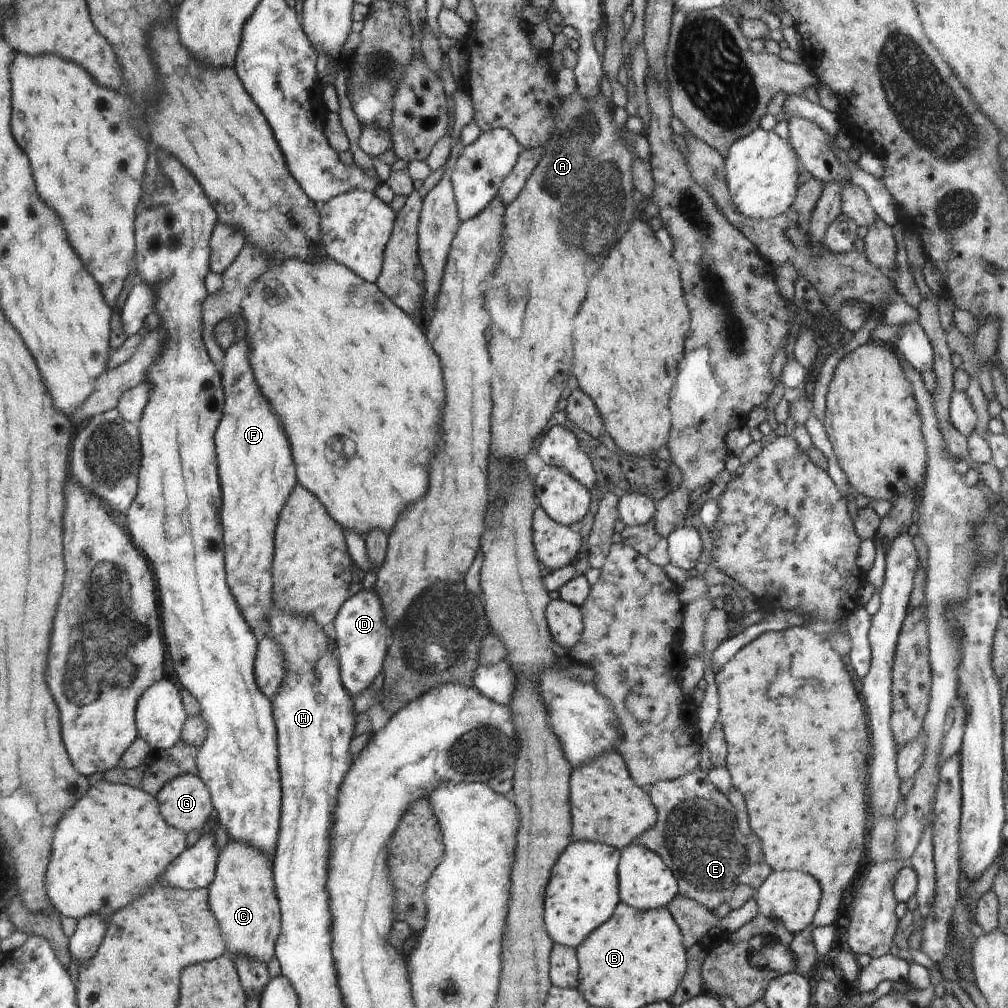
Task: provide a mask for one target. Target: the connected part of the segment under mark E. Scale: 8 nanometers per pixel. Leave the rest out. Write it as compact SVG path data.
M701 767L680 778L655 782L647 790L658 810L658 822L634 843L656 851L671 867L678 879L679 895L714 911L740 884L757 889L771 873L758 836L739 831L734 806Z

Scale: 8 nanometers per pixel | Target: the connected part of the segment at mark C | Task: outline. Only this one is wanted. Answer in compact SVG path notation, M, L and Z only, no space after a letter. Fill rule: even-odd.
M230 838L221 851L214 882L209 886L211 907L223 926L230 952L266 963L275 956L282 929L282 908L275 893L274 860L250 843Z

